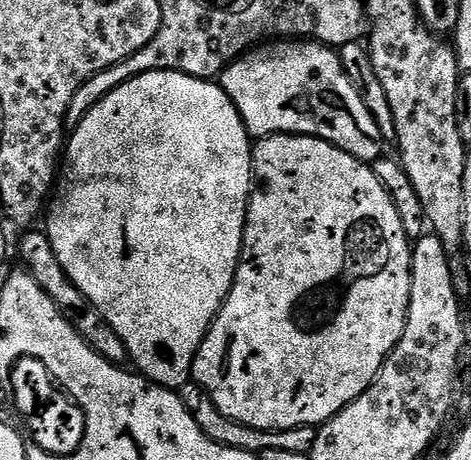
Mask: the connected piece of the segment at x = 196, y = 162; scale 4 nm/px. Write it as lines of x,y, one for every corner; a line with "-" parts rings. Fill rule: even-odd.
149,71
129,79
127,83
105,95
87,113
84,121
80,121
80,125
69,132
68,142
64,147
64,162
60,167
60,178
49,200
48,214
45,216
46,236
48,241
52,241
52,250
56,252
66,277
101,313
104,322
116,329
116,337
124,341
129,362
134,362
133,366
141,374
152,382
159,383
161,387
181,389
191,382
196,353
232,289
238,262
242,256
246,206
250,204
253,174
252,137
247,133
244,121
236,105
232,105
228,93
224,93
224,89
217,82
197,79
179,71

